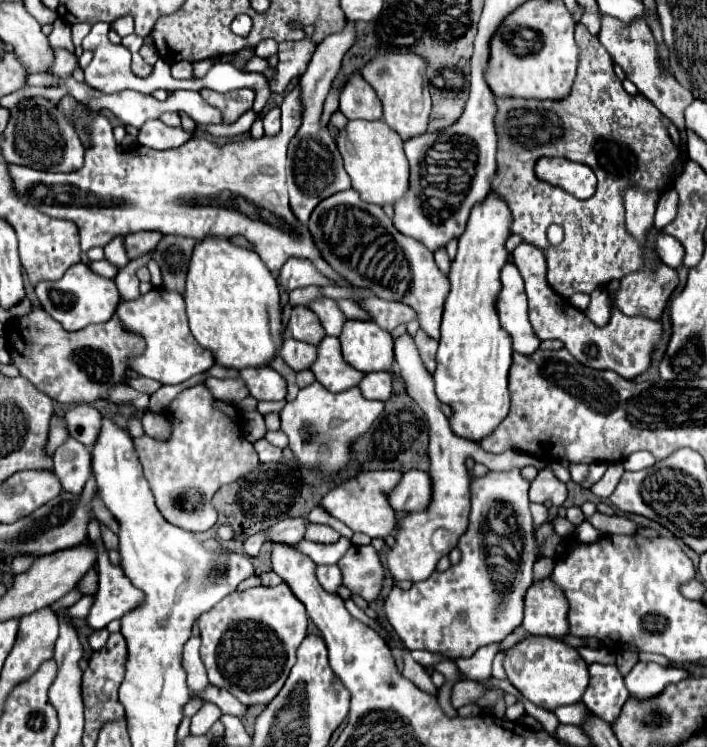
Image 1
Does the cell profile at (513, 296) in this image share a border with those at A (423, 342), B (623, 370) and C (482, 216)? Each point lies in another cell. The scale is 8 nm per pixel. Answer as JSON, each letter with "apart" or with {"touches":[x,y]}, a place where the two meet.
{"A":"apart","B":{"touches":[527,301]},"C":{"touches":[496,309]}}

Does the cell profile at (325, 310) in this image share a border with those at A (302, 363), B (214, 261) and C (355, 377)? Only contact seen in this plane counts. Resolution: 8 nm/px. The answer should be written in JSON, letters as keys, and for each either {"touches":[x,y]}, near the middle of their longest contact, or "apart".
{"A":"apart","B":"apart","C":{"touches":[332,336]}}

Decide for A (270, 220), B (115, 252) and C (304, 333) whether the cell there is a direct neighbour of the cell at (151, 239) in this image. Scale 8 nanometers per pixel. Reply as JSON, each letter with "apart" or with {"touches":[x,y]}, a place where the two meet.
{"A":{"touches":[143,230]},"B":{"touches":[125,249]},"C":"apart"}

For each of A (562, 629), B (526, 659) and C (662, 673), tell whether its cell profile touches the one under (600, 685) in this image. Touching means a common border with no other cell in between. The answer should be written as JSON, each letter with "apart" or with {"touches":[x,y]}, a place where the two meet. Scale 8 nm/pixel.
{"A":"apart","B":{"touches":[587,683]},"C":{"touches":[626,687]}}

